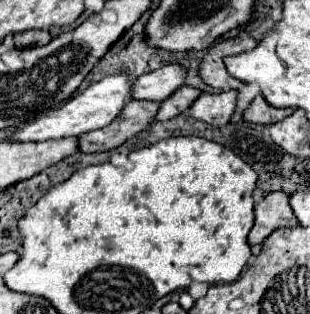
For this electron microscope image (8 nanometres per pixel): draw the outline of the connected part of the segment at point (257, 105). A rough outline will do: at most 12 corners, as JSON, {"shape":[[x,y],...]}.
{"shape":[[264,96],[252,100],[244,120],[274,124],[290,116],[294,108],[274,108]]}

